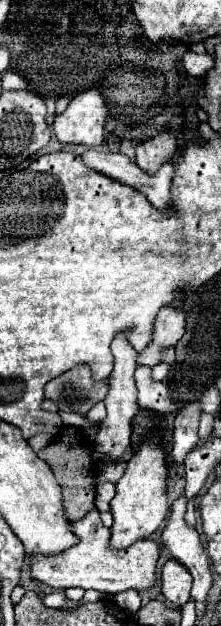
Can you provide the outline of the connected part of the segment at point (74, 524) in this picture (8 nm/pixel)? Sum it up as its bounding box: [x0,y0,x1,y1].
[30,509,160,595]

